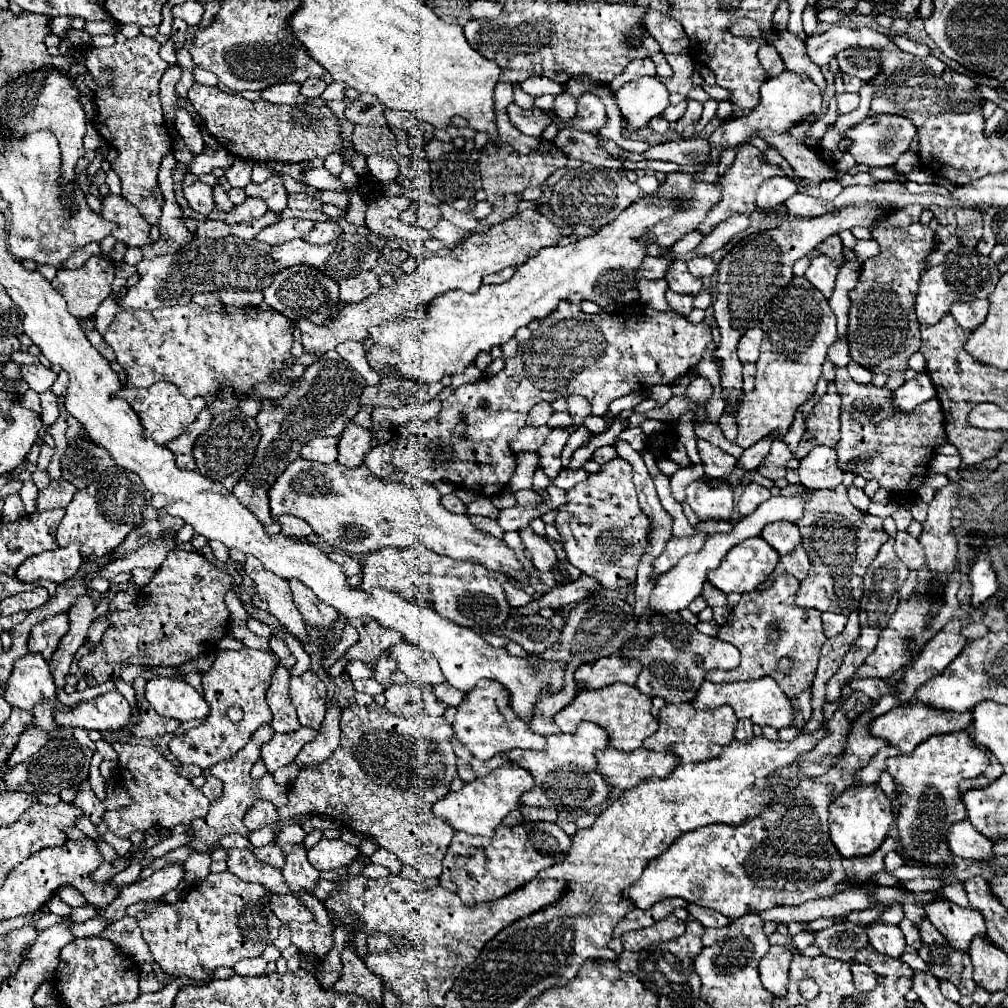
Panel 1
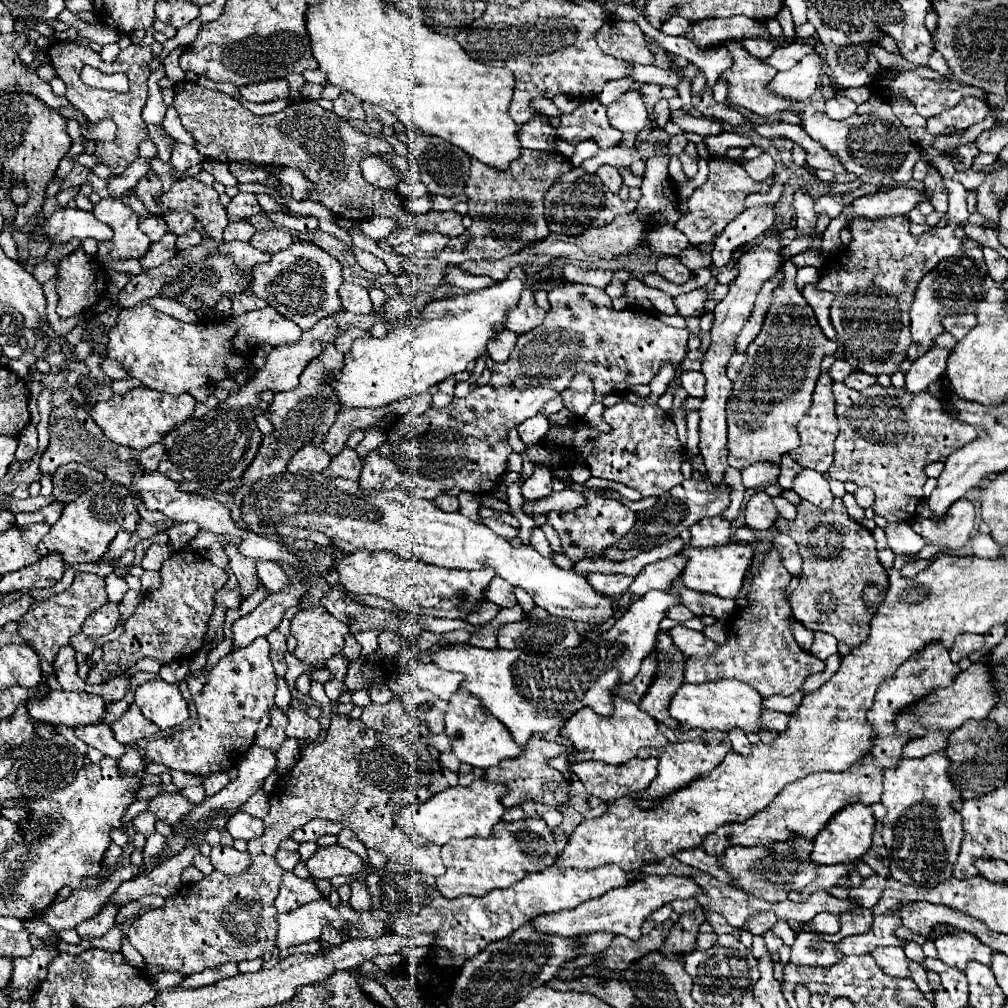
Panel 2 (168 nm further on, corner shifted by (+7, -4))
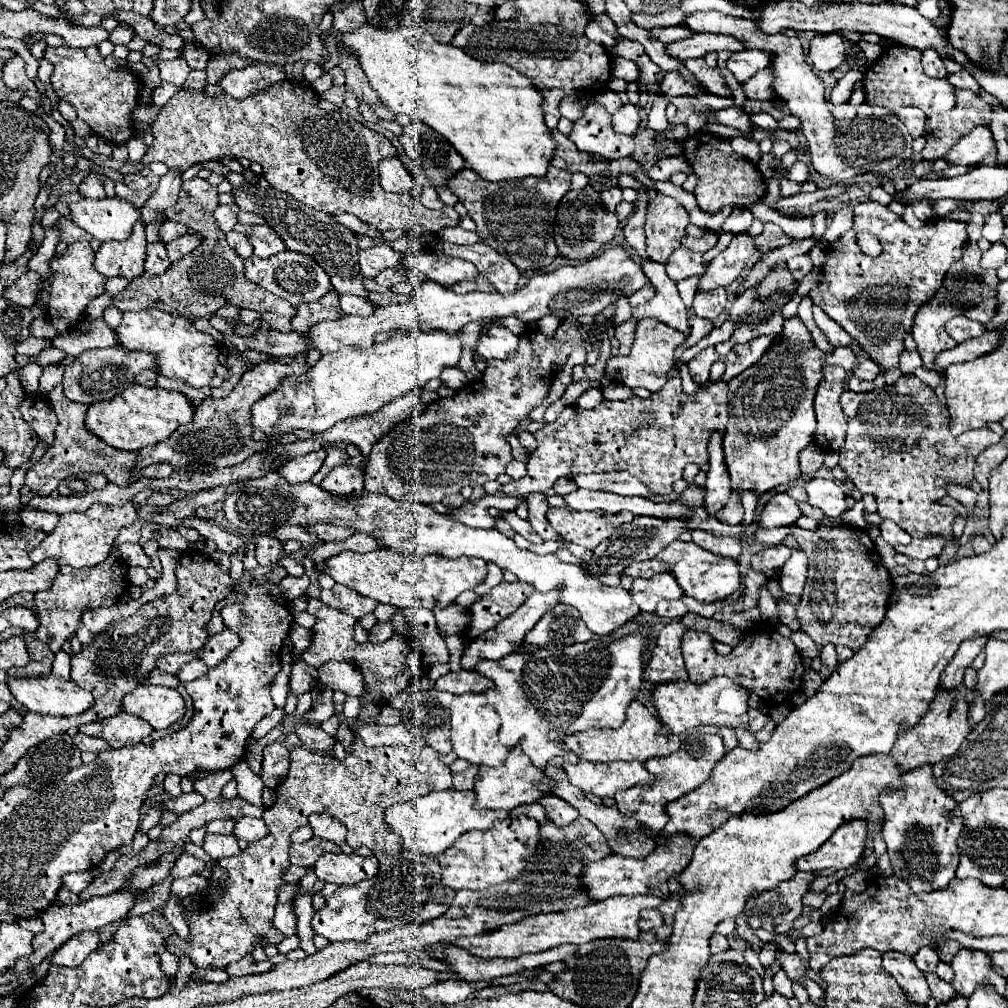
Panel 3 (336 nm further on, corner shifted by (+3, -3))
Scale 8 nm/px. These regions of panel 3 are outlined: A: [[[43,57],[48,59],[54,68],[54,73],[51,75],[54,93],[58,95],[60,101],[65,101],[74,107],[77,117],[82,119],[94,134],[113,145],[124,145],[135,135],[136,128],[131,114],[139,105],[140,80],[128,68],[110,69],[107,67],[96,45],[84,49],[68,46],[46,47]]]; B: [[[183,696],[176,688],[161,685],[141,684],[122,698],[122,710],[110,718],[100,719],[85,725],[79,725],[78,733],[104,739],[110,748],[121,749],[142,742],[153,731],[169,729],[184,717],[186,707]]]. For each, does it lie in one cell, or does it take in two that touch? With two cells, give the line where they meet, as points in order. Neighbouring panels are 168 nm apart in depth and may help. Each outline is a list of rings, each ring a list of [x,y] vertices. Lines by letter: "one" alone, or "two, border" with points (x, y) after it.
A: one
B: two, border (121, 710), (139, 716), (153, 730)

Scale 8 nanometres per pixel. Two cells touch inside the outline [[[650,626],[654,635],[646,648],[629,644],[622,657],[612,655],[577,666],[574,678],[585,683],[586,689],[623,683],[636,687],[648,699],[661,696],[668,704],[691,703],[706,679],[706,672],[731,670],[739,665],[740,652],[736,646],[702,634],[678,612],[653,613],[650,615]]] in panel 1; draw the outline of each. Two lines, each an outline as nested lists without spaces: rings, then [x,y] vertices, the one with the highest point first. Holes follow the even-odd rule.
[[[678,612],[650,615],[650,626],[654,635],[646,648],[629,644],[622,652],[624,659],[639,659],[642,672],[636,688],[648,699],[660,697],[668,704],[686,703],[693,700],[700,684],[706,679],[706,672],[720,672],[735,669],[740,662],[740,652],[733,644],[702,634]]]
[[[612,655],[594,663],[577,666],[574,678],[585,683],[586,689],[599,689],[610,684],[623,683],[636,687],[642,664],[639,659],[624,659]]]

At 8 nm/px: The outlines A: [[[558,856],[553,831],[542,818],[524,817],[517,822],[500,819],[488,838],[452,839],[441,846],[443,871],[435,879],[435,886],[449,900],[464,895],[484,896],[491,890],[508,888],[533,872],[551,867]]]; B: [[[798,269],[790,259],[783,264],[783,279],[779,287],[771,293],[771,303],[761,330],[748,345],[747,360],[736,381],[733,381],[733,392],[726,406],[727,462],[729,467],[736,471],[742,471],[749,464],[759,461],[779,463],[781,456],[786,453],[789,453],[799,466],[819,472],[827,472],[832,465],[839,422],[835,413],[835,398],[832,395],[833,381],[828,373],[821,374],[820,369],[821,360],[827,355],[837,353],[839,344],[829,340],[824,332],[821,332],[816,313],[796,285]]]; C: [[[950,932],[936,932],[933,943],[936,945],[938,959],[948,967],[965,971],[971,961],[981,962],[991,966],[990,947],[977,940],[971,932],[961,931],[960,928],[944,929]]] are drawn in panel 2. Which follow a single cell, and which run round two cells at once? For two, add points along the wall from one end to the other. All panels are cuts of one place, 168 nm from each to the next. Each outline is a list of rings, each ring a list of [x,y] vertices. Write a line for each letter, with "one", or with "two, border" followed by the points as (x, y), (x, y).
A: one
B: two, border (821, 374), (816, 380), (811, 403), (796, 427), (800, 443), (788, 452)
C: one

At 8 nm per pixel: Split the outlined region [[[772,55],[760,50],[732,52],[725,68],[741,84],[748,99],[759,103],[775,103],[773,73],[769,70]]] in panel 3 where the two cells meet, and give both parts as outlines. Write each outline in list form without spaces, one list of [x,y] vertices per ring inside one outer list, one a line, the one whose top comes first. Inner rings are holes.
[[[743,50],[732,52],[725,68],[734,76],[739,84],[751,80],[755,74],[758,74],[764,68],[769,68],[772,62],[772,55],[760,50]]]
[[[764,68],[758,74],[755,74],[751,80],[741,84],[743,91],[748,99],[754,99],[759,103],[775,103],[778,100],[774,95],[773,73],[769,68]]]

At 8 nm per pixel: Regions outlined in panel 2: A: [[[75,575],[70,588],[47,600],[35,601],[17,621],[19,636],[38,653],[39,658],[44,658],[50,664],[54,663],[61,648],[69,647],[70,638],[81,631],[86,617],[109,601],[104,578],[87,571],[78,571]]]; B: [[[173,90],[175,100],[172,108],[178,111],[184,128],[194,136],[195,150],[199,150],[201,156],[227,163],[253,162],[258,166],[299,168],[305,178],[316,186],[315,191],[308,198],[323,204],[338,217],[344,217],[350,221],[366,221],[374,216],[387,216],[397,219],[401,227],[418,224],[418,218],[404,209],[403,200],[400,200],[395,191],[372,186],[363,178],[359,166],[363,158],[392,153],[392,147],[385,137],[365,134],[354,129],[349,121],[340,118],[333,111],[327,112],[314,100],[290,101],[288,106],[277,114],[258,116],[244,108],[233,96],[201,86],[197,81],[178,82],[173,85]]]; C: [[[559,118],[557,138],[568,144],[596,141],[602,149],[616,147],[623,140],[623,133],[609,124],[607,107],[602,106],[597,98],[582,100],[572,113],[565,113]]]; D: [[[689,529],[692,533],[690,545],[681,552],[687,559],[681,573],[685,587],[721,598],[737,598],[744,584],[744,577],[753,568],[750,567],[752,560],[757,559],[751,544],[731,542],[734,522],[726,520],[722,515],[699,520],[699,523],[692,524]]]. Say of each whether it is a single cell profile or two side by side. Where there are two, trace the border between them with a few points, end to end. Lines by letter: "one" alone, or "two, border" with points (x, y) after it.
A: one
B: one
C: one
D: two, border (730, 542), (718, 546), (698, 547), (690, 545)

